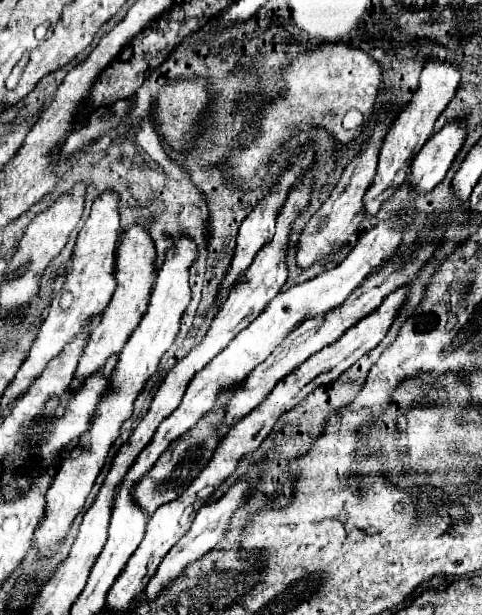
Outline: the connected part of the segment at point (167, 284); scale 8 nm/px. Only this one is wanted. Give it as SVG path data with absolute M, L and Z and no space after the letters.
M187 237L181 239L165 255L165 261L157 273L157 281L151 291L149 307L147 307L141 323L137 325L137 331L133 331L133 335L129 337L129 343L125 343L123 351L119 353L119 361L117 361L115 369L107 377L109 389L103 395L101 403L97 405L97 411L91 417L91 427L79 437L77 447L73 447L69 453L65 453L61 467L55 475L55 481L53 481L51 489L47 491L45 519L33 537L33 541L39 549L39 555L47 555L49 551L53 551L53 547L67 535L75 515L83 509L91 487L107 461L109 449L113 447L113 443L117 441L117 437L121 433L121 425L133 415L135 399L145 389L145 383L149 381L149 377L153 377L157 373L157 365L159 365L163 353L173 345L173 341L179 333L181 315L191 301L191 289L189 289L187 281L189 281L189 265L195 261L195 257L197 257L195 243Z

